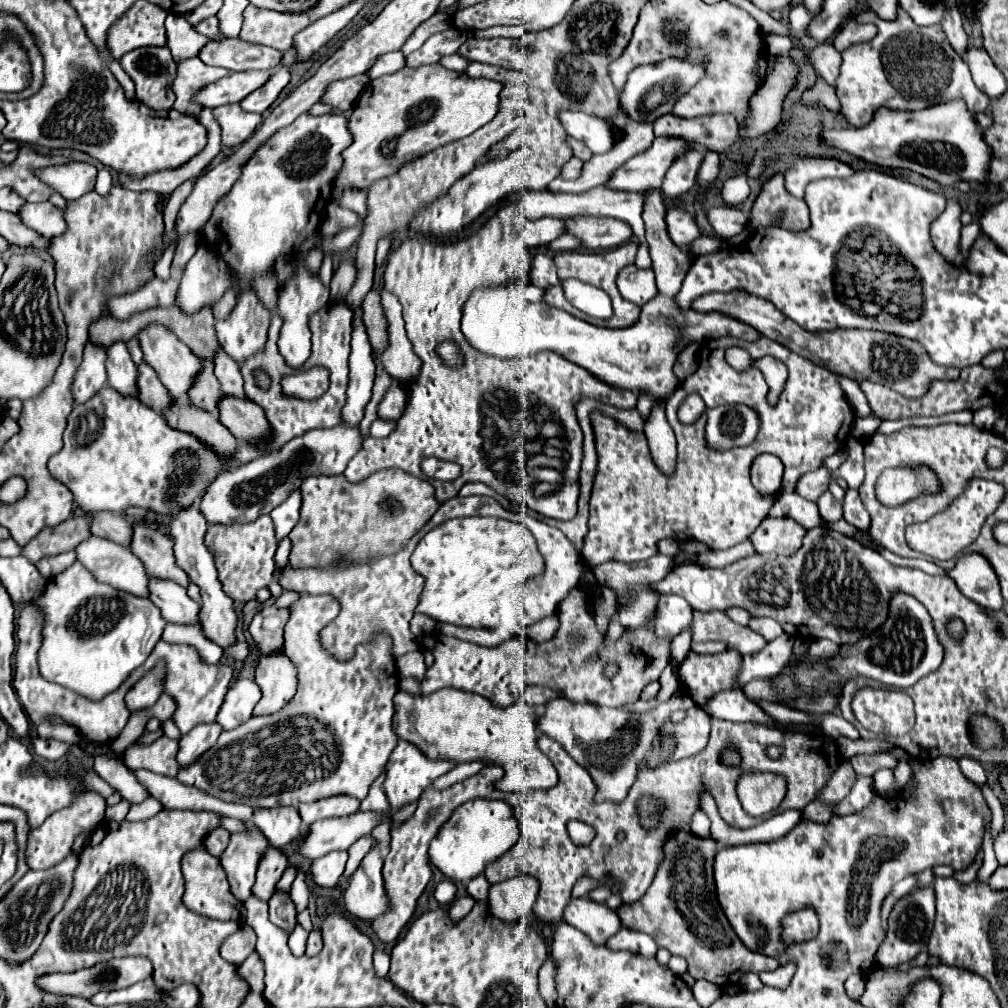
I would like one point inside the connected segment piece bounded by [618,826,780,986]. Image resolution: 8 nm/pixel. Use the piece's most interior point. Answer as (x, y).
(680, 911)

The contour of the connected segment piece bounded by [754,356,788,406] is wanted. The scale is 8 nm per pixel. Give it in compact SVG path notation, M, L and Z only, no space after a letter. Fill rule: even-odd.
M764 356L755 361L754 365L764 375L764 379L769 386L767 400L773 406L777 403L788 377L787 367L772 356Z

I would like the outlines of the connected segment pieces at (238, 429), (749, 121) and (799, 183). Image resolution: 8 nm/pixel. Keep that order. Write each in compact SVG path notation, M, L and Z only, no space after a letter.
M222 396L218 402L218 412L220 422L242 442L256 442L270 434L264 410L250 400Z
M778 56L774 70L768 74L760 90L750 98L750 110L744 124L738 128L740 138L756 140L758 136L772 130L782 112L782 100L786 92L792 88L798 68L794 66L792 58Z
M798 156L790 170L786 170L786 190L796 196L802 198L804 196L804 188L818 180L818 178L848 178L850 174L856 174L856 170L846 164L840 162L836 158L822 158L822 156Z

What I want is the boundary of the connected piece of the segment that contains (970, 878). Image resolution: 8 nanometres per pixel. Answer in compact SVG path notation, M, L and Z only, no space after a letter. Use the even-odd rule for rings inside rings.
M980 850L978 856L976 856L976 860L966 870L954 873L955 879L961 879L961 882L965 882L966 879L966 884L973 882L976 879L977 871L982 865L983 857L984 853Z

